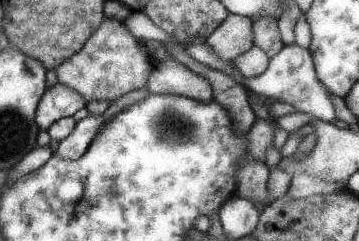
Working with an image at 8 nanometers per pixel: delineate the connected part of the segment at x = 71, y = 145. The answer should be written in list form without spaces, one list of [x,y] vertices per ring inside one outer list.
[[[87,115],[85,119],[76,123],[73,133],[59,143],[59,147],[52,152],[52,155],[61,159],[80,159],[92,146],[97,133],[101,131],[101,127],[105,127],[107,121],[109,120],[99,115]]]

